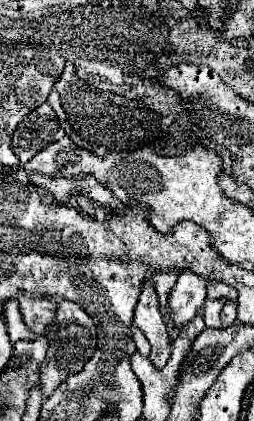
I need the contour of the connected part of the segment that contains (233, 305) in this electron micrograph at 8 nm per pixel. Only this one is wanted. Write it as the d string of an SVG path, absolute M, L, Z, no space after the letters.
M227 301L225 307L223 307L223 311L221 311L221 321L223 321L223 325L227 327L227 325L231 325L235 319L237 319L237 301Z

